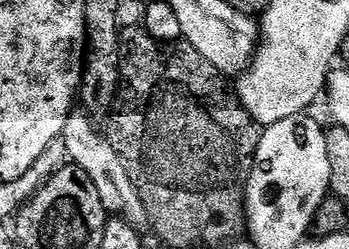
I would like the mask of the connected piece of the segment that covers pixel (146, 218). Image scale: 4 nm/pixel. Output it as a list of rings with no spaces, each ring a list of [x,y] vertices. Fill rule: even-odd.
[[[74,111],[68,117],[61,137],[68,158],[71,164],[86,171],[86,175],[89,175],[90,179],[93,180],[94,187],[97,188],[98,195],[101,196],[103,209],[108,212],[109,216],[120,217],[141,231],[147,230],[146,227],[151,226],[151,217],[145,209],[145,204],[142,203],[137,189],[130,181],[121,156],[112,150],[111,140],[98,131],[92,120],[94,119],[84,111],[82,113]]]

